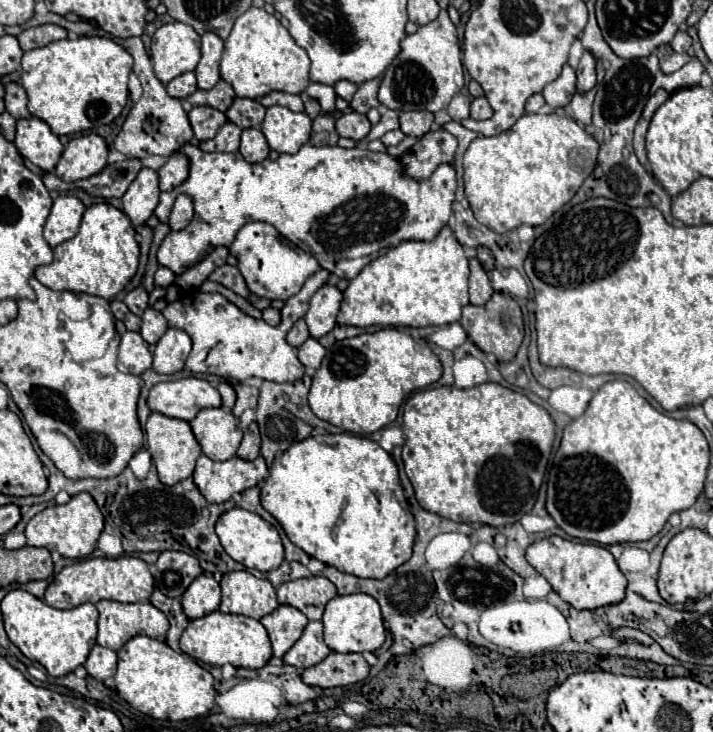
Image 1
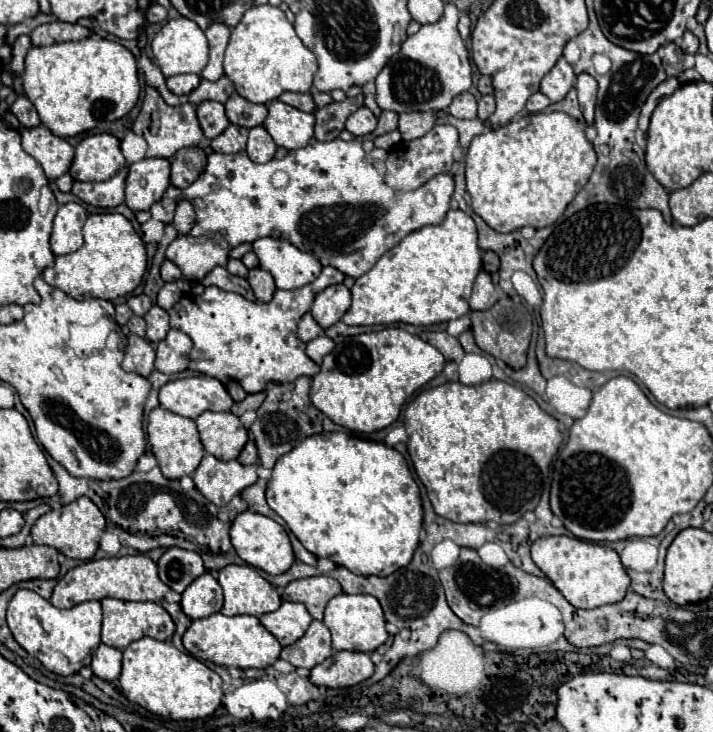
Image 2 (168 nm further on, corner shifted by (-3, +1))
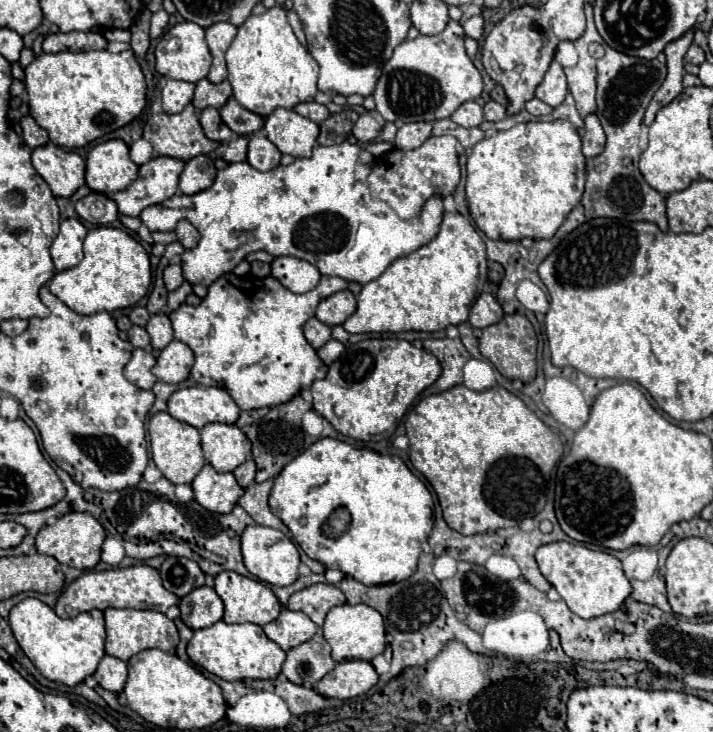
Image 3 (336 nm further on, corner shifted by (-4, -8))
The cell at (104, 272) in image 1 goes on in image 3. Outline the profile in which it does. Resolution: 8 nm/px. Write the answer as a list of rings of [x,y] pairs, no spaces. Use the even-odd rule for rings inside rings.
[[[100,226],[88,232],[84,240],[84,258],[78,266],[54,274],[48,282],[48,290],[58,296],[68,308],[78,314],[90,316],[96,312],[114,312],[140,302],[152,282],[150,258],[140,242],[128,232],[112,226]]]

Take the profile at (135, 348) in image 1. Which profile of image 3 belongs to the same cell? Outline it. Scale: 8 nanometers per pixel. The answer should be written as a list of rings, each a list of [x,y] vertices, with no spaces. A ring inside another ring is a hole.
[[[136,348],[132,352],[132,358],[130,362],[126,364],[124,368],[124,376],[136,384],[138,388],[144,388],[144,390],[152,390],[152,386],[156,384],[156,376],[152,374],[152,366],[156,364],[156,358],[150,350],[144,350],[144,348]]]

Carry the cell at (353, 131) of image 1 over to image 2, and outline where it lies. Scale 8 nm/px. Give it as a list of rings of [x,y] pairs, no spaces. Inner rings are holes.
[[[359,107],[359,111],[355,111],[345,123],[345,129],[355,137],[365,137],[373,133],[375,127],[377,127],[377,117],[367,107]]]

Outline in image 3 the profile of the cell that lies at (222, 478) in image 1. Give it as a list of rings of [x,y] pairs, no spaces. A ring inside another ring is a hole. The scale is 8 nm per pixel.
[[[206,464],[192,482],[194,500],[208,512],[224,514],[234,508],[244,490],[238,486],[234,474],[220,474]]]

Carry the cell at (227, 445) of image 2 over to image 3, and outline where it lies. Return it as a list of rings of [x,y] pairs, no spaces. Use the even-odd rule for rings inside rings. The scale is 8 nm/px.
[[[206,424],[200,434],[204,458],[218,472],[232,472],[250,456],[250,440],[236,424]]]

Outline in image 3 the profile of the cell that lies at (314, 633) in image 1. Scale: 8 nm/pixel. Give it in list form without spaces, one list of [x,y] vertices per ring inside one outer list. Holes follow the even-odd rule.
[[[318,630],[314,634],[314,638],[288,650],[286,662],[282,664],[282,674],[294,684],[314,686],[334,666],[336,666],[336,662],[330,656],[330,646],[324,640],[322,632]]]

